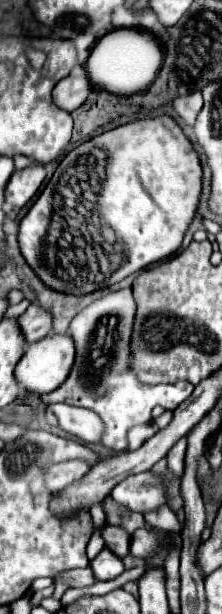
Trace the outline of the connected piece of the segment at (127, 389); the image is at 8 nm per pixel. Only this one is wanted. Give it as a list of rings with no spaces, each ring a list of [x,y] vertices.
[[[124,288],[118,292],[110,292],[104,298],[94,300],[88,308],[84,308],[70,324],[68,336],[76,346],[74,366],[60,388],[42,396],[46,404],[66,402],[72,406],[82,406],[94,410],[104,422],[102,446],[114,452],[122,452],[128,448],[128,430],[138,424],[152,422],[154,406],[178,406],[182,404],[194,390],[188,382],[178,384],[142,384],[134,370],[130,368],[130,340],[136,318],[136,300],[132,288]]]

